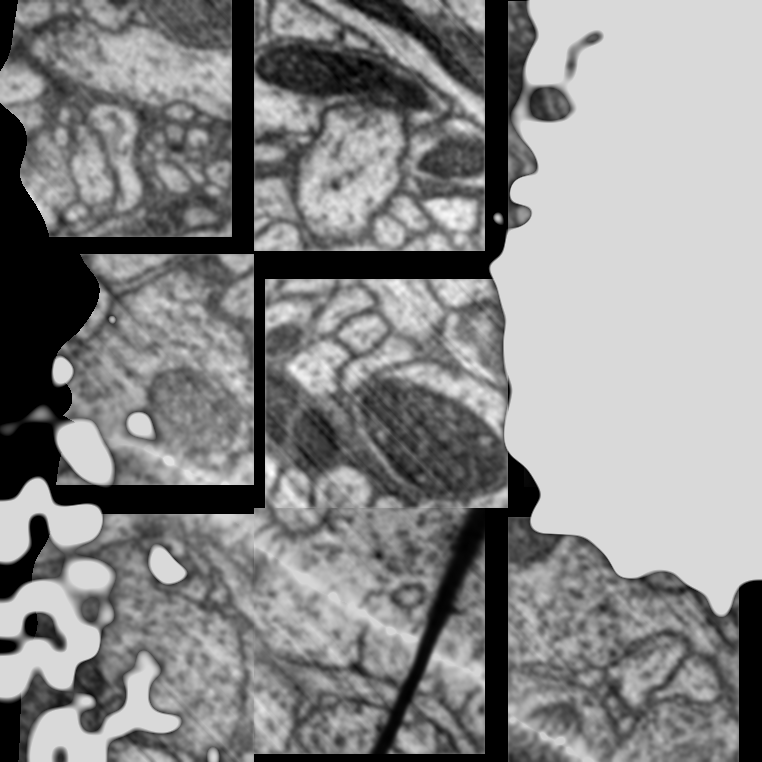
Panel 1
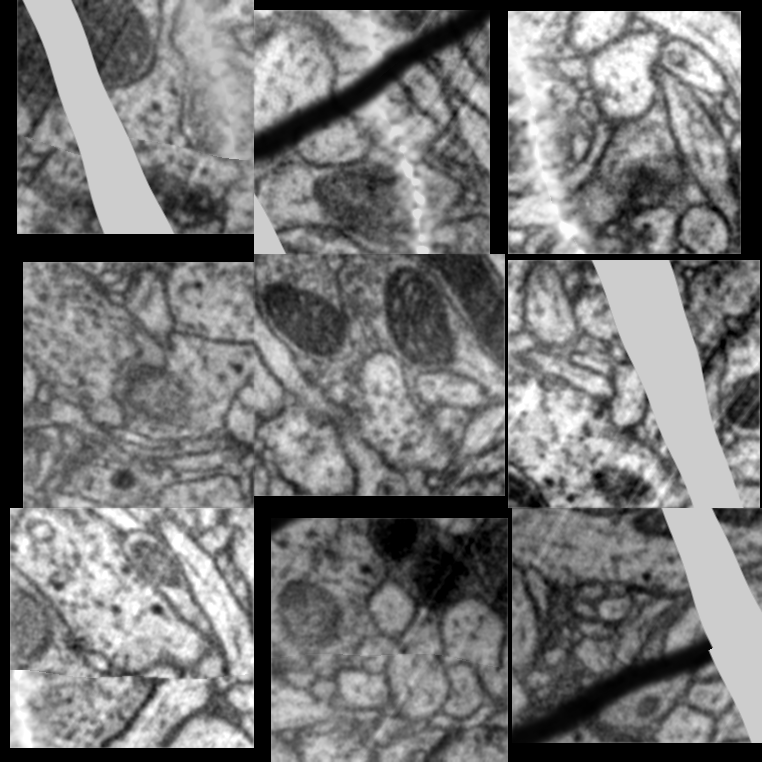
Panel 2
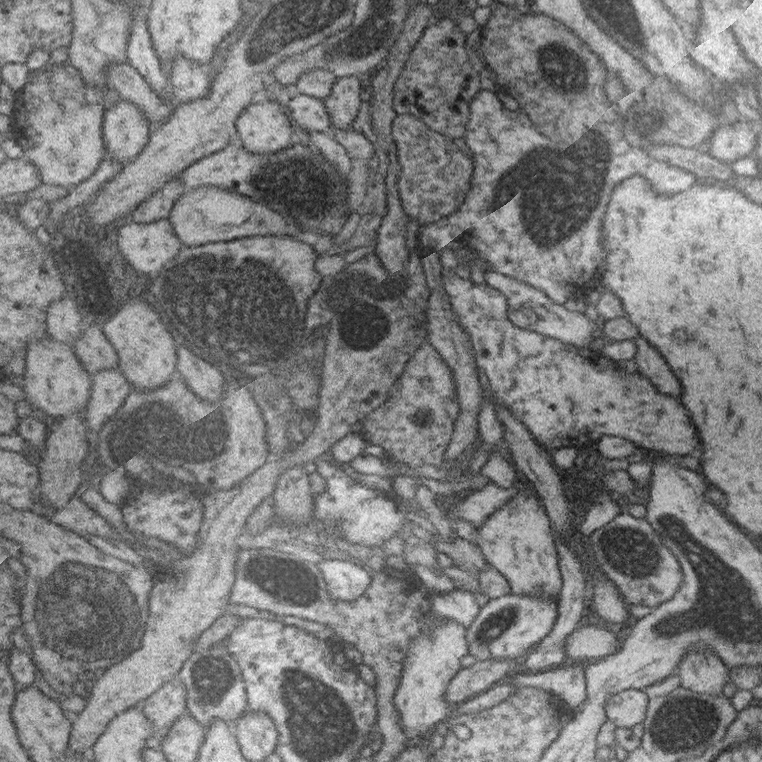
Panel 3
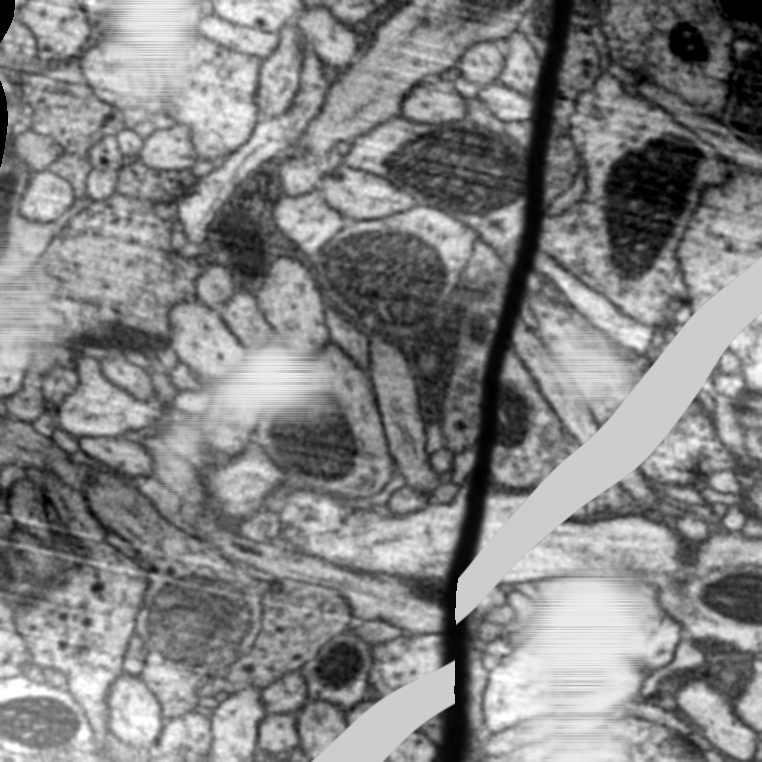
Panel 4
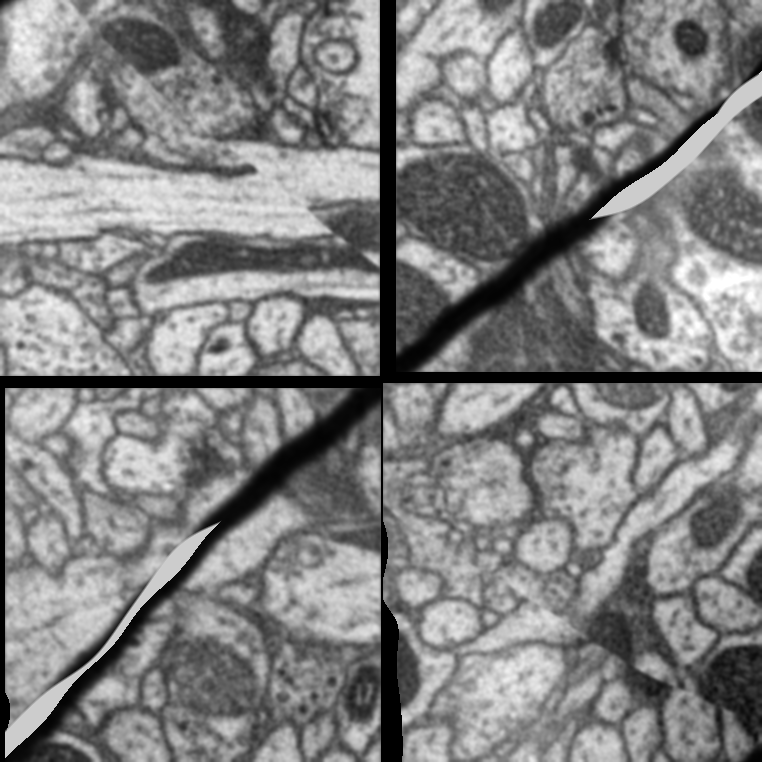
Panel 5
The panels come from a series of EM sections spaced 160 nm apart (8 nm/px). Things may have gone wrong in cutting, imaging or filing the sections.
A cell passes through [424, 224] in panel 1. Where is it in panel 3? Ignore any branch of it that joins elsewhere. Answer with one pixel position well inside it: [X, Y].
[189, 81]

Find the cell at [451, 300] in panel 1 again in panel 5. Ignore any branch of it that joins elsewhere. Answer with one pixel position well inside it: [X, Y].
[438, 123]

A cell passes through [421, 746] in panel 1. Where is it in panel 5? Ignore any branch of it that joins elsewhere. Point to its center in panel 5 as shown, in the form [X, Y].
[94, 257]

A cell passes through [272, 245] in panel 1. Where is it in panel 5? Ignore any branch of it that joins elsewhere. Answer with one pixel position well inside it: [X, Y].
[659, 453]

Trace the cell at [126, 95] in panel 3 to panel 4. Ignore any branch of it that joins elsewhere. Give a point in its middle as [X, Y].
[245, 39]

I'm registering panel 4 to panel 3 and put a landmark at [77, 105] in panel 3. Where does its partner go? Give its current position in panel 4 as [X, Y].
[218, 82]

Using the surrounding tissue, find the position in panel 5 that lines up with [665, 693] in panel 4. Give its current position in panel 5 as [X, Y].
[301, 350]

